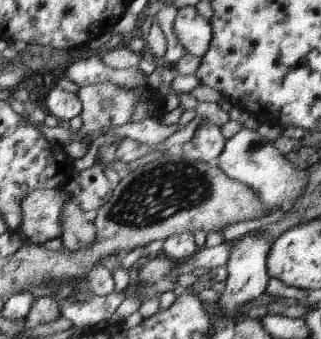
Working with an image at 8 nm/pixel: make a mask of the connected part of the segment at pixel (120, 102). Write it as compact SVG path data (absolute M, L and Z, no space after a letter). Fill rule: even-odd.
M117 83L86 84L78 85L76 96L81 104L79 117L81 120L81 133L92 133L92 131L103 131L105 127L117 127L131 122L133 105L137 101L138 93L131 91L129 87L117 86Z

